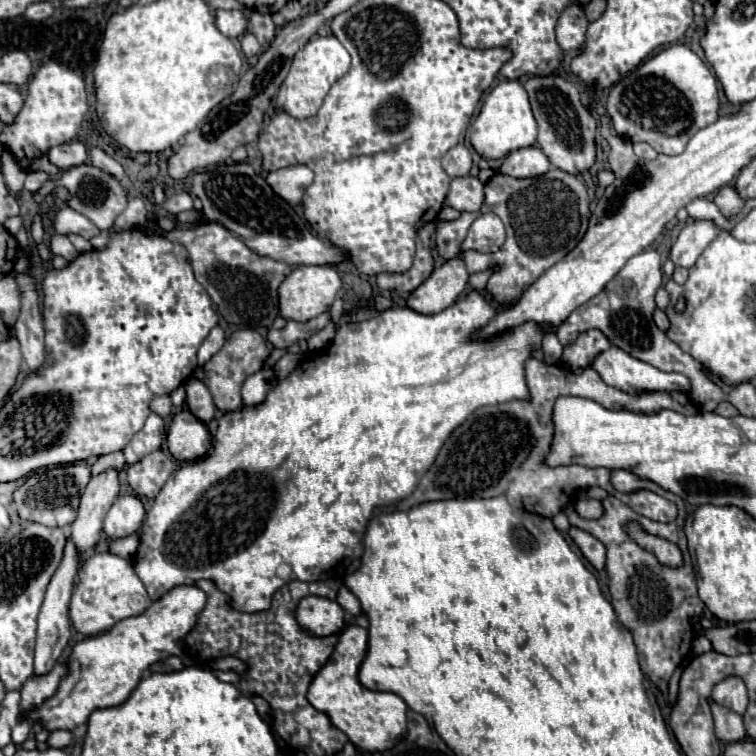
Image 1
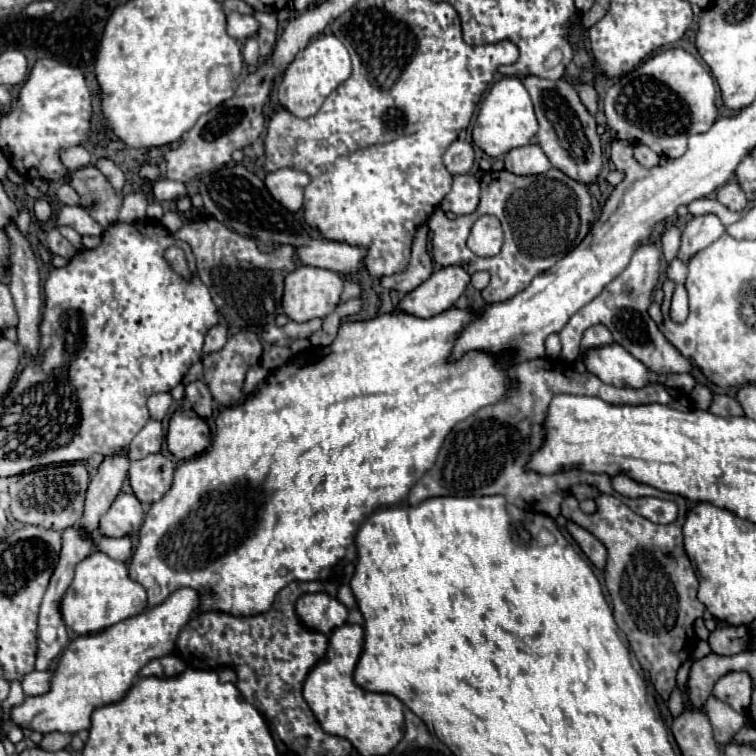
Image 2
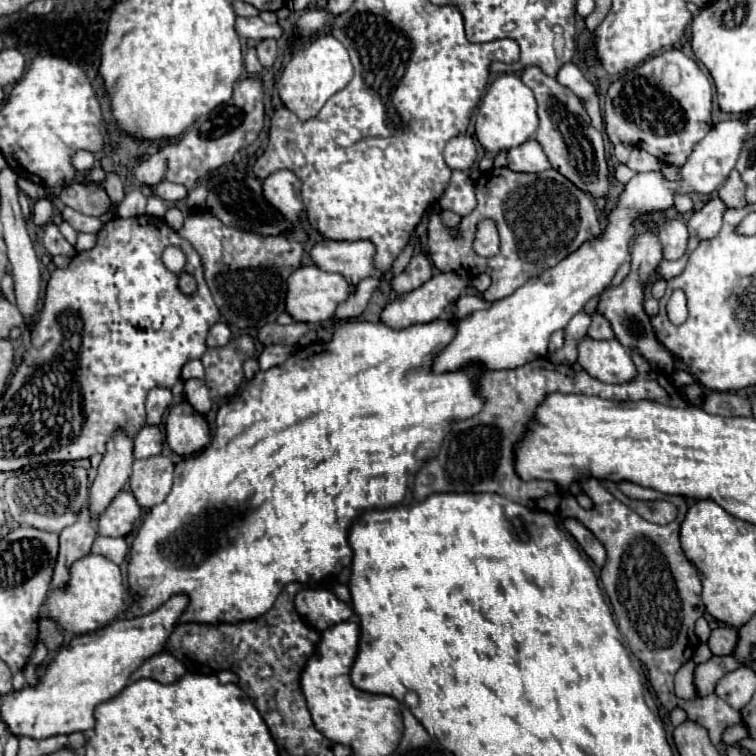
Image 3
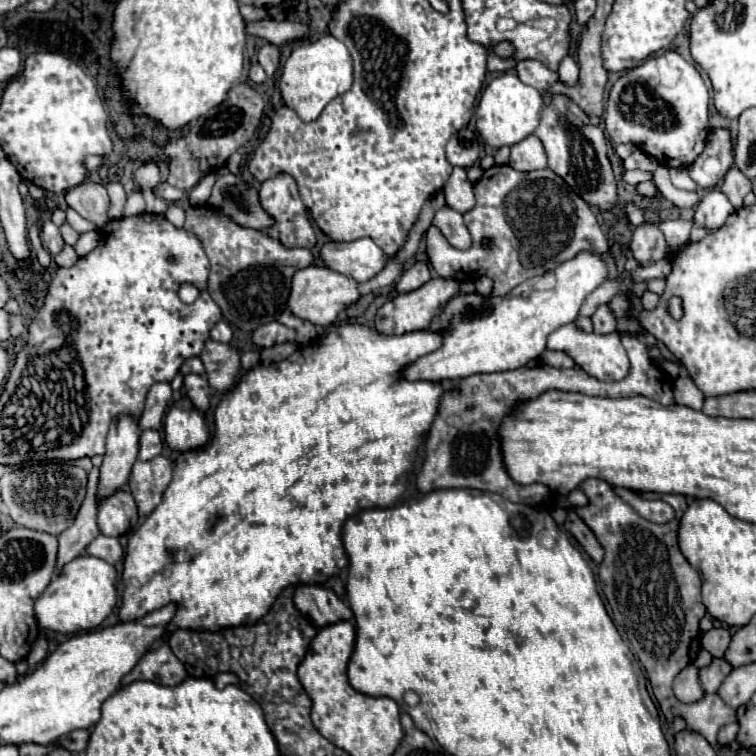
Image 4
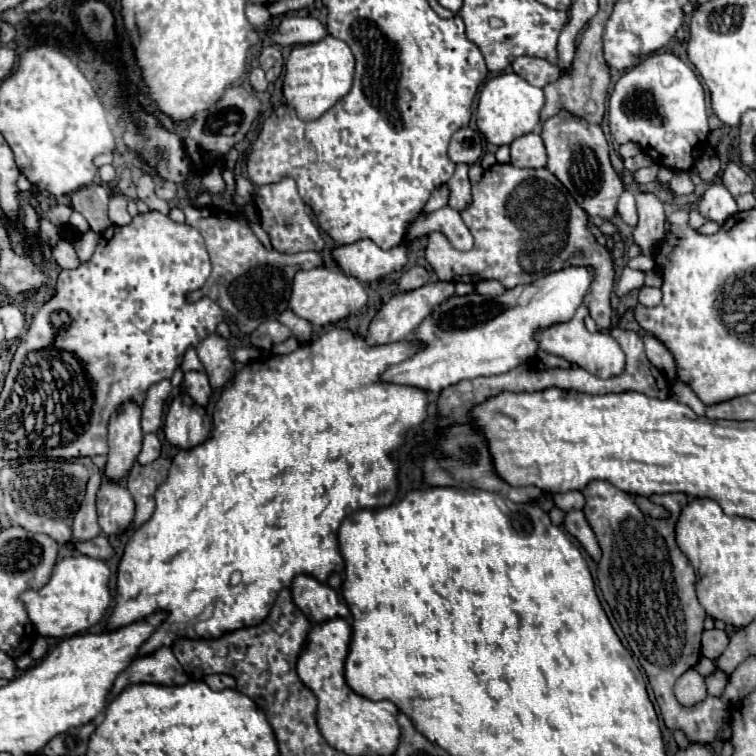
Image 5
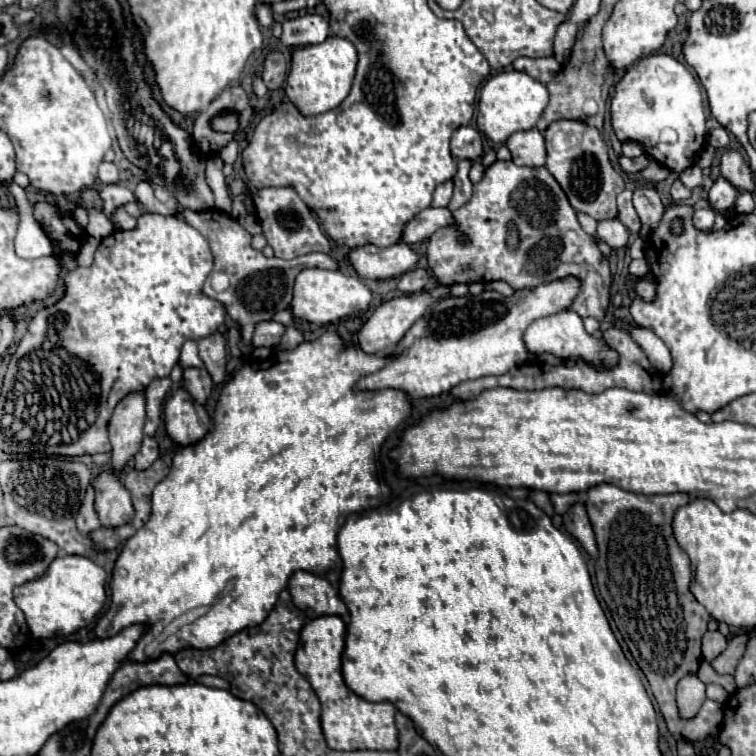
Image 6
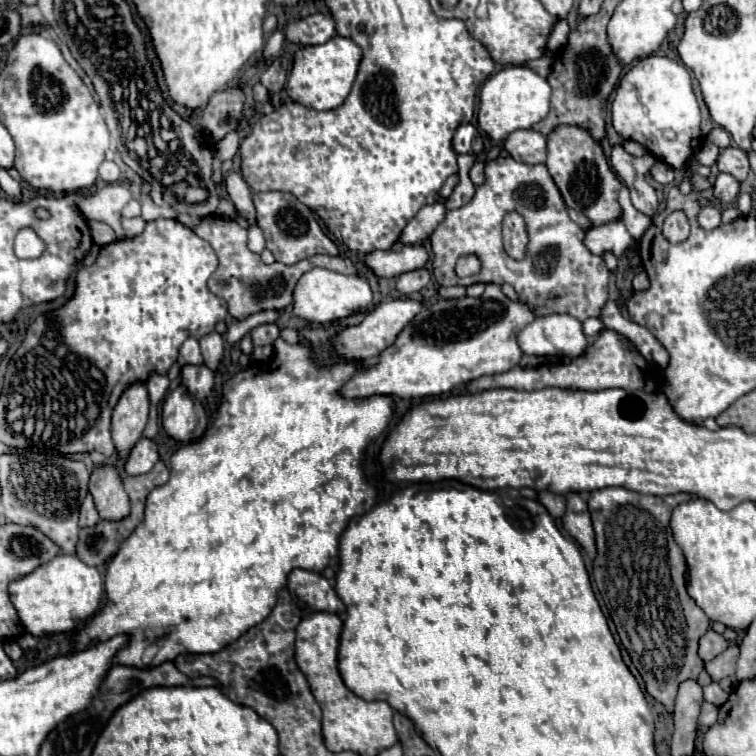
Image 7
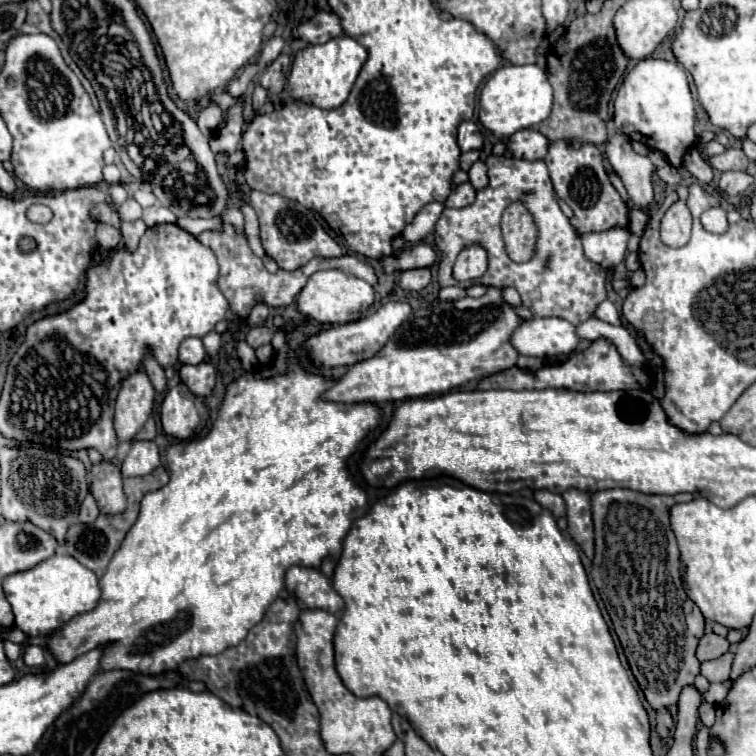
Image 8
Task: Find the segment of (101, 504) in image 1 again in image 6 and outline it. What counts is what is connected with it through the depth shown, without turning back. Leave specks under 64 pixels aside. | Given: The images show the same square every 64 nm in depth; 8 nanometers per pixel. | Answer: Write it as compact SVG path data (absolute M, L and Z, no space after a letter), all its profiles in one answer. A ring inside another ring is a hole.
M132 392L116 406L110 424L110 444L112 444L112 468L116 472L124 470L132 462L132 456L140 450L140 440L144 438L142 426L146 418L144 394Z

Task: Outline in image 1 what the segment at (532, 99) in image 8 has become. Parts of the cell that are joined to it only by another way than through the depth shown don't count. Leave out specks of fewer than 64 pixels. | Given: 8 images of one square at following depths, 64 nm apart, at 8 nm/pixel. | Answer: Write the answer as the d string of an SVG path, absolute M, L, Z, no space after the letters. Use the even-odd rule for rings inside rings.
M504 80L486 96L478 118L470 128L472 148L486 160L502 160L516 148L534 146L536 142L536 120L530 110L528 94L516 80Z

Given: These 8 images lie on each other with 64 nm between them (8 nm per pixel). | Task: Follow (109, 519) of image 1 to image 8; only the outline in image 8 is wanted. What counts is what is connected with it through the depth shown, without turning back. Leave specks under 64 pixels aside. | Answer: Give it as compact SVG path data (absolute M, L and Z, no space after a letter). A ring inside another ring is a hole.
M108 460L92 466L88 472L88 484L98 508L106 516L116 516L126 508L126 496L122 492L120 468Z

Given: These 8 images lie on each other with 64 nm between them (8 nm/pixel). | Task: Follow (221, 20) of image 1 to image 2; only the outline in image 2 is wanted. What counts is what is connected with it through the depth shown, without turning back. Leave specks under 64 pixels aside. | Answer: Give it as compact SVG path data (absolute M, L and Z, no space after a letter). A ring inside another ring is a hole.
M228 12L228 34L236 40L246 40L250 36L256 36L258 32L258 22L248 16L248 14L240 14L240 12Z

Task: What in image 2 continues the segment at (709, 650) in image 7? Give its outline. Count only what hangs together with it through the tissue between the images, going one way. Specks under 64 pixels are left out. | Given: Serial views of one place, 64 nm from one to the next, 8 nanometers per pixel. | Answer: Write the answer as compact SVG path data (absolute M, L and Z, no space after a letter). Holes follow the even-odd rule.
M720 626L714 632L710 632L710 648L714 654L740 654L750 648L752 632L750 626Z

